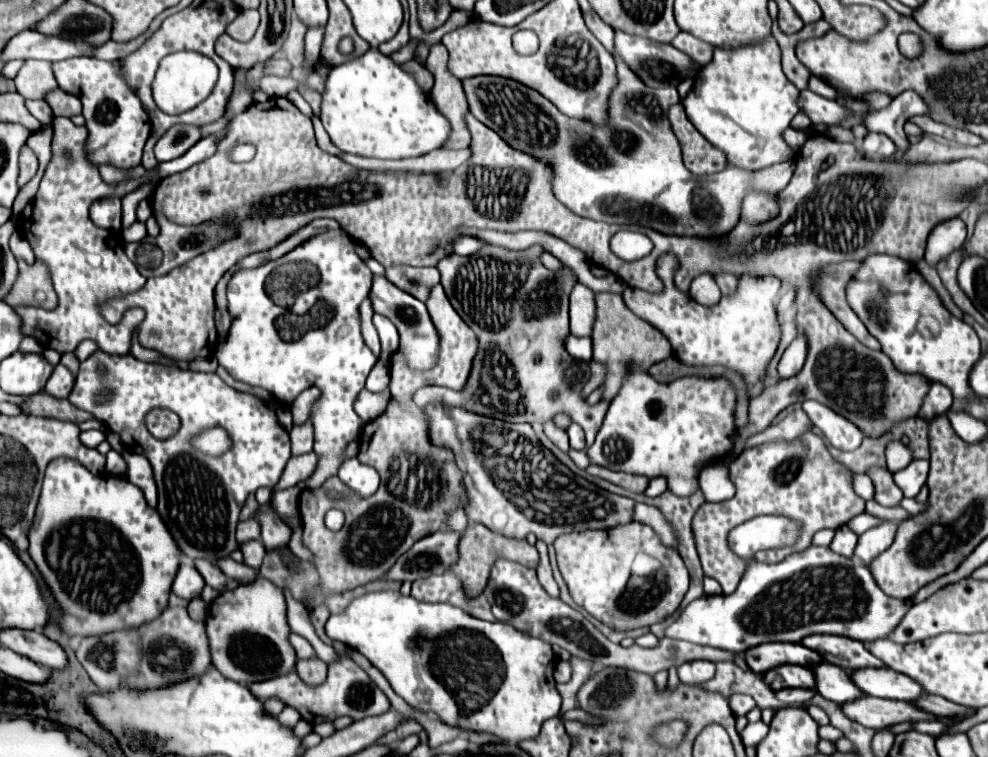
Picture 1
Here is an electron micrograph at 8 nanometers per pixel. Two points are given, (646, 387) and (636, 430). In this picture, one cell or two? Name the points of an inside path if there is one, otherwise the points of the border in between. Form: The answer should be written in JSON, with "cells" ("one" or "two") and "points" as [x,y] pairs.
{"cells":"one","points":[[637,408]]}

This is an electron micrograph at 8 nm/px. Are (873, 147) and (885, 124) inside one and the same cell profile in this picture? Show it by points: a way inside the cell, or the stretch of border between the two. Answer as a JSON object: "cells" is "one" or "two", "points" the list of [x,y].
{"cells":"two","points":[[869,131],[885,134],[886,136],[888,136],[888,138],[892,140],[892,142],[896,145],[897,151]]}

